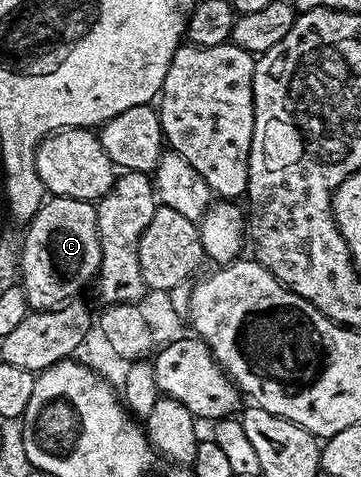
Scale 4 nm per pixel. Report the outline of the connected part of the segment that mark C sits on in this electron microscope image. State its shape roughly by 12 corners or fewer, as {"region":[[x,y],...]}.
{"region":[[49,197],[21,240],[33,311],[76,300],[101,269],[97,209]]}

